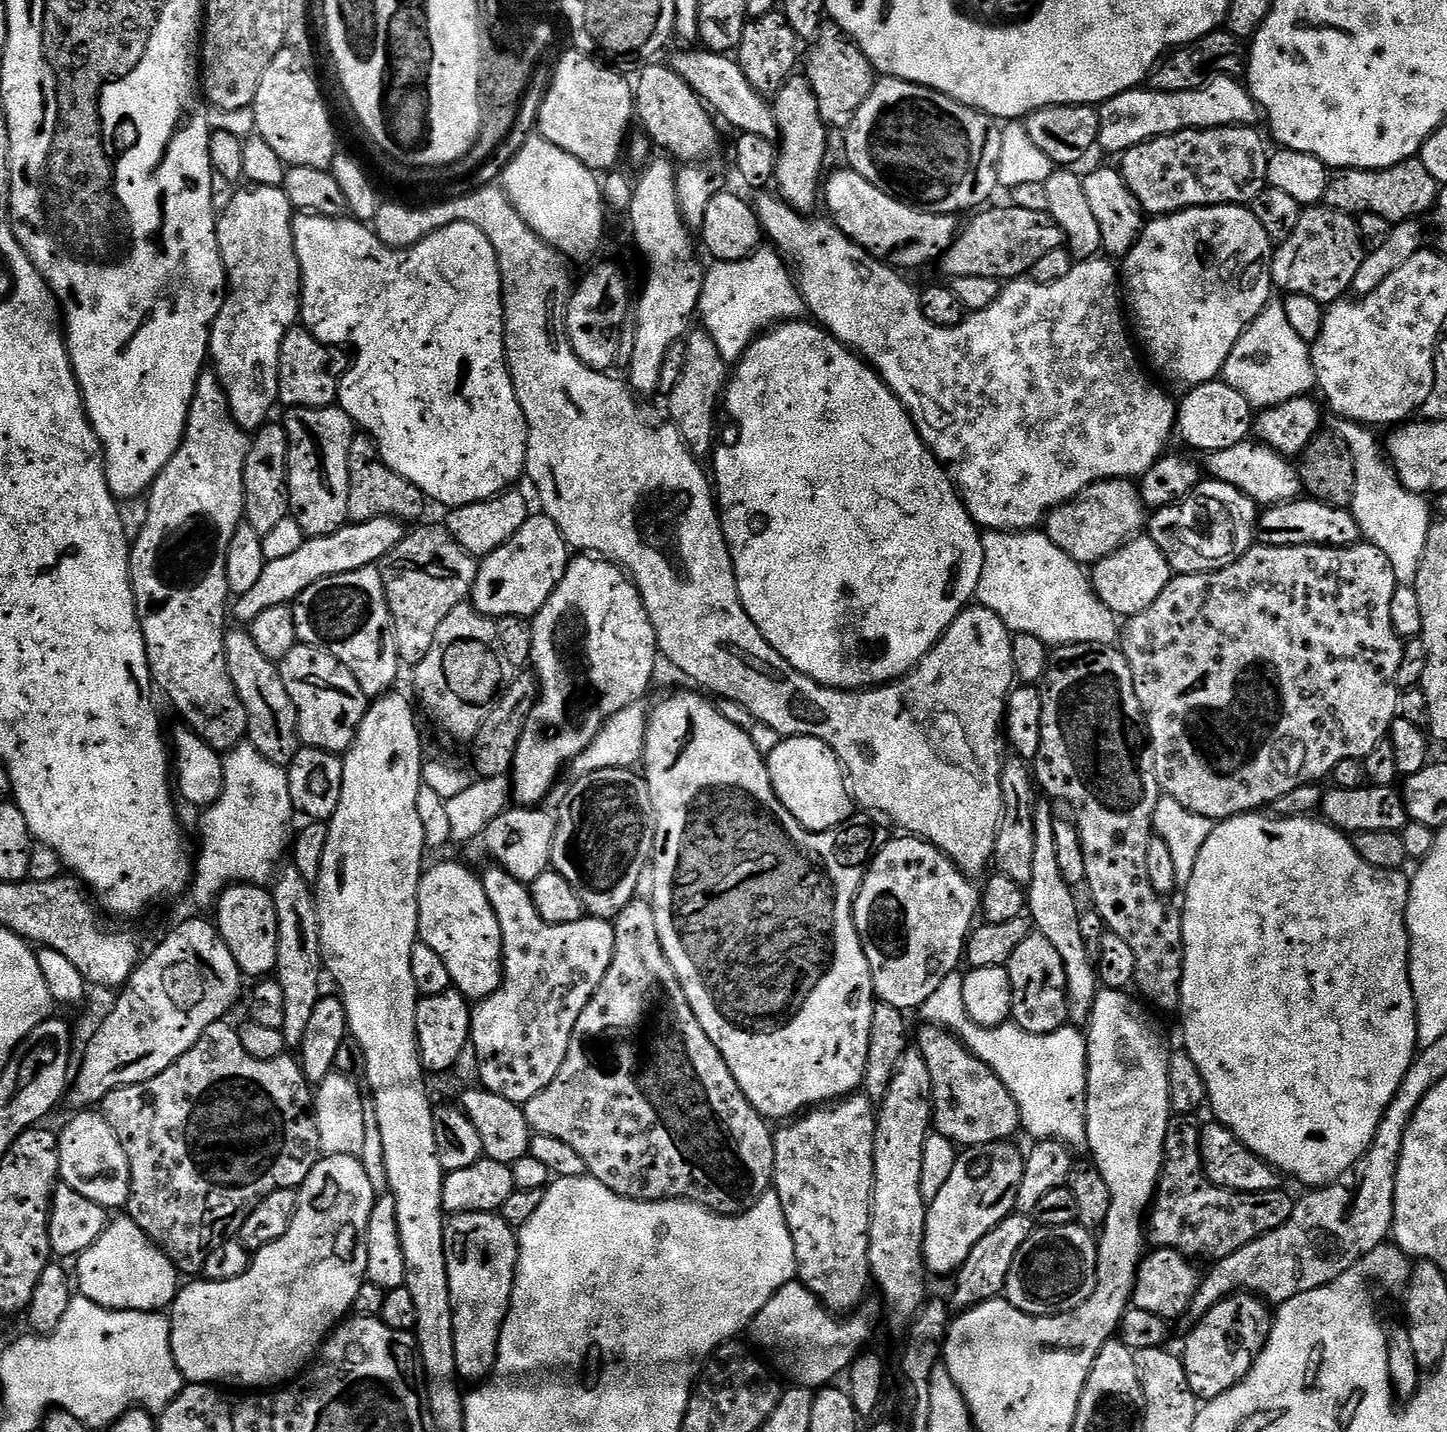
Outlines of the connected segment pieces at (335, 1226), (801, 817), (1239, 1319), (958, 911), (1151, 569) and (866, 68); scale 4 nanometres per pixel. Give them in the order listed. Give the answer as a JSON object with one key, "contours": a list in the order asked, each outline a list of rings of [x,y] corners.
{"contours":[[[[324,1156],[310,1170],[306,1182],[298,1191],[300,1201],[294,1214],[294,1222],[290,1222],[290,1230],[278,1242],[270,1242],[270,1246],[260,1248],[252,1257],[252,1265],[238,1278],[230,1278],[226,1282],[217,1280],[193,1279],[185,1283],[176,1295],[170,1309],[170,1346],[174,1354],[174,1362],[181,1376],[188,1384],[207,1384],[209,1386],[228,1386],[233,1384],[236,1390],[272,1390],[284,1386],[293,1378],[299,1377],[309,1367],[308,1359],[321,1351],[330,1333],[352,1312],[354,1297],[366,1282],[366,1226],[370,1226],[370,1210],[374,1210],[378,1189],[372,1185],[372,1176],[364,1169],[363,1159],[355,1156]]],[[[789,736],[766,757],[770,782],[786,810],[796,821],[811,832],[831,832],[853,819],[854,801],[846,779],[846,769],[840,760],[818,738]]],[[[1237,1294],[1228,1296],[1191,1325],[1192,1333],[1184,1340],[1182,1359],[1186,1382],[1190,1382],[1197,1401],[1217,1400],[1246,1379],[1270,1338],[1273,1319],[1269,1305],[1259,1296]]],[[[900,834],[897,840],[890,841],[884,849],[882,848],[873,855],[870,863],[867,865],[864,880],[860,884],[856,900],[852,904],[852,917],[856,923],[856,933],[859,934],[860,941],[864,947],[866,962],[870,962],[872,990],[875,999],[881,1004],[889,1004],[895,1008],[905,1010],[911,1010],[912,1008],[912,1010],[916,1010],[919,1009],[921,1004],[926,1002],[926,998],[930,998],[930,994],[934,994],[934,990],[938,990],[938,986],[942,986],[942,978],[946,978],[951,972],[955,972],[961,967],[959,964],[962,964],[962,961],[965,959],[968,937],[977,923],[978,913],[982,908],[982,892],[977,885],[976,888],[972,885],[975,883],[960,871],[960,867],[946,853],[938,851],[933,844],[928,843],[927,840],[921,840],[919,836]]],[[[1141,534],[1134,540],[1123,544],[1114,554],[1102,558],[1091,569],[1090,579],[1096,597],[1107,606],[1117,618],[1131,618],[1142,614],[1154,602],[1158,602],[1158,594],[1166,590],[1173,578],[1172,567],[1168,565],[1166,554],[1158,550],[1158,546],[1147,534]]],[[[839,30],[821,31],[808,52],[808,69],[806,75],[814,98],[818,98],[818,110],[825,124],[833,129],[847,129],[848,123],[854,118],[858,106],[870,94],[874,83],[874,69],[864,56],[860,47]]]]}

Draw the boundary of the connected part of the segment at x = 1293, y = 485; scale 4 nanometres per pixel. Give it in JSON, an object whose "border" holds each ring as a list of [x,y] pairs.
{"border":[[[1245,442],[1221,452],[1207,453],[1206,460],[1206,472],[1211,479],[1221,480],[1242,490],[1242,494],[1246,494],[1258,506],[1288,504],[1292,500],[1301,499],[1302,485],[1297,465],[1267,444]]]}

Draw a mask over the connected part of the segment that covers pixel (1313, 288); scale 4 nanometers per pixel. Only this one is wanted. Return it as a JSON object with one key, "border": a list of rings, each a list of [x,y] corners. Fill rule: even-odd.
{"border":[[[1308,206],[1301,211],[1294,234],[1279,241],[1272,253],[1272,283],[1279,291],[1281,288],[1281,293],[1314,298],[1325,306],[1335,304],[1349,295],[1354,274],[1358,274],[1365,255],[1353,217],[1327,206]]]}

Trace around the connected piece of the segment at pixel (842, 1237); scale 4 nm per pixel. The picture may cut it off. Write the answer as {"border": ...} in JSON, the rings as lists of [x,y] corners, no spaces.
{"border":[[[853,1094],[831,1106],[816,1106],[805,1111],[799,1118],[777,1127],[774,1132],[774,1190],[782,1202],[782,1214],[786,1214],[786,1226],[792,1231],[794,1242],[794,1258],[799,1283],[804,1284],[818,1297],[821,1305],[833,1314],[852,1314],[864,1300],[870,1288],[868,1270],[868,1235],[872,1225],[872,1187],[874,1186],[874,1138],[876,1137],[877,1105],[869,1096]]]}

